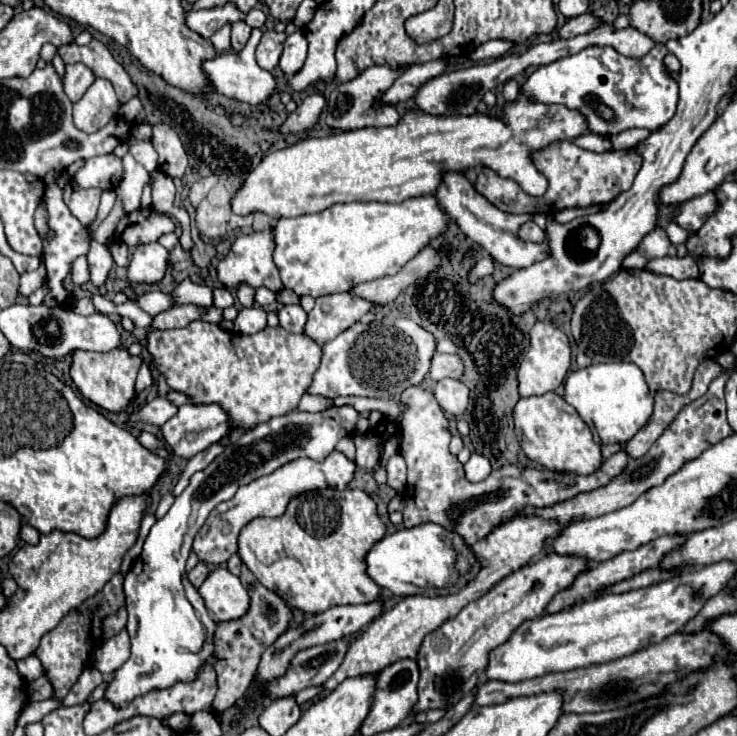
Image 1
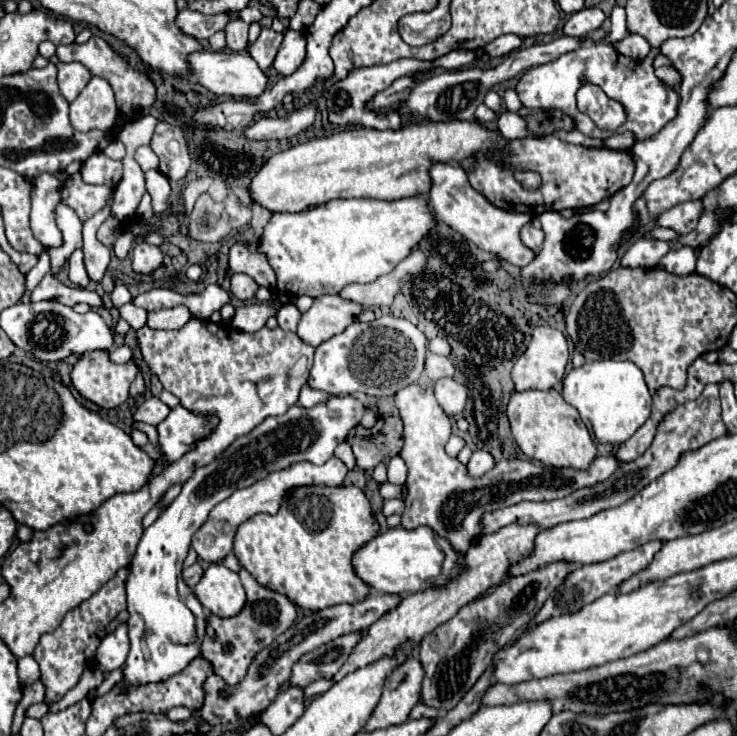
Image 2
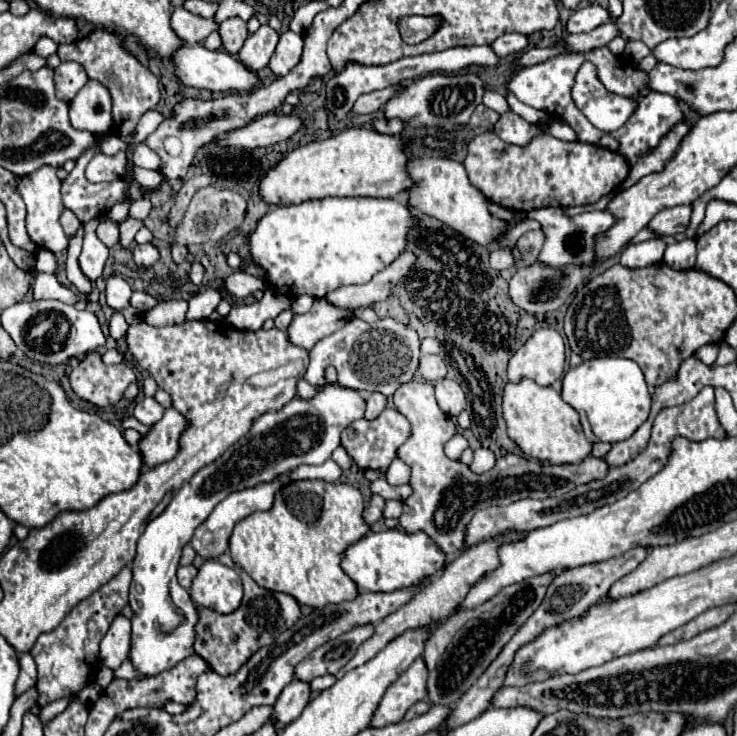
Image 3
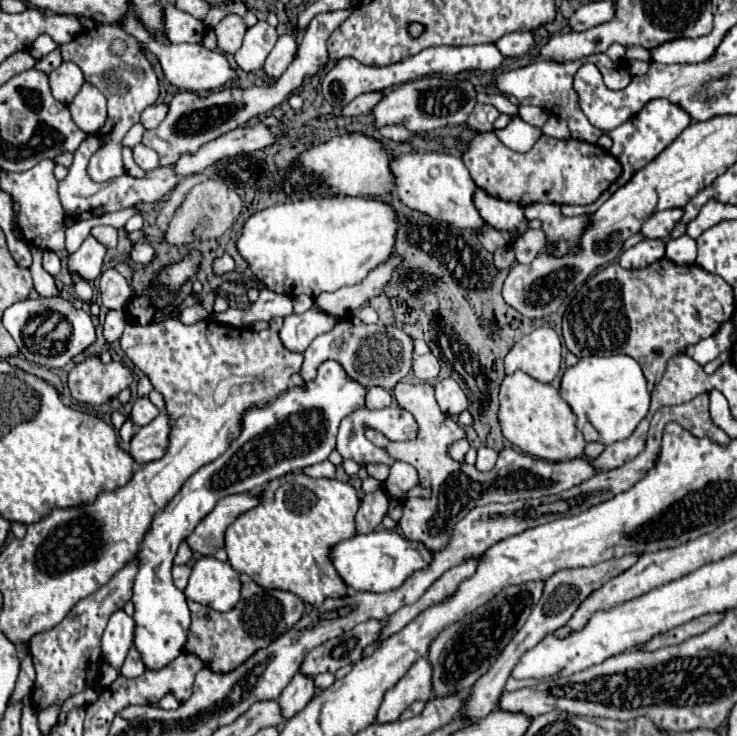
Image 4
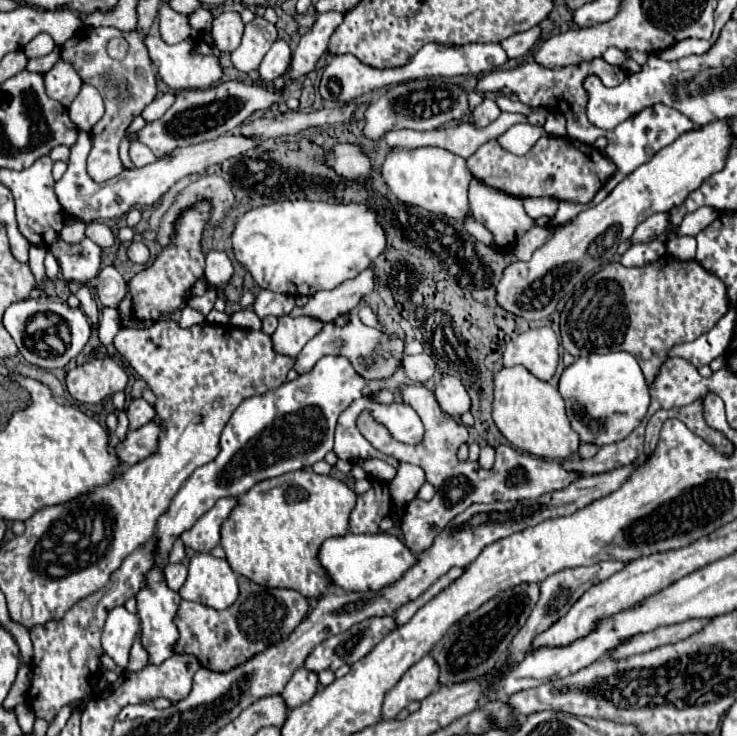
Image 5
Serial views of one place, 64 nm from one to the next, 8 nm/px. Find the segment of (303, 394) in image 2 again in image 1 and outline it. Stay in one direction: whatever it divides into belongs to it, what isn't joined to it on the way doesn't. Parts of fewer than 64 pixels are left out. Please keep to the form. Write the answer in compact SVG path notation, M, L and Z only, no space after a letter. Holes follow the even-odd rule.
M304 394L300 404L298 404L298 410L304 410L304 412L320 412L320 410L326 410L332 406L332 400L330 398L324 398L324 396L316 396L316 394Z

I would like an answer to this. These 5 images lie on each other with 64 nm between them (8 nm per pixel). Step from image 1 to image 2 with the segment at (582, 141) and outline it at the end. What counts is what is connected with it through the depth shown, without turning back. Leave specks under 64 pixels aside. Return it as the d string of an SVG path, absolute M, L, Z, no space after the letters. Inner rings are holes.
M554 130L554 136L558 136L564 142L570 142L570 144L584 144L584 146L596 146L596 148L602 146L602 140L588 138L588 136L580 134L578 130Z

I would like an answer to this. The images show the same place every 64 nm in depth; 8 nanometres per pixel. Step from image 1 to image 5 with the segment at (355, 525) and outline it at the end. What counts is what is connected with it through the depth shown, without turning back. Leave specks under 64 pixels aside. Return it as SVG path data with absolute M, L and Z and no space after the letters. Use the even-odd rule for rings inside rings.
M312 468L294 470L276 478L262 480L254 484L246 494L236 498L236 506L230 516L224 520L220 530L220 544L226 552L226 560L230 562L236 574L250 578L252 582L268 588L292 588L304 594L306 598L314 598L328 588L328 578L320 574L320 562L316 562L316 550L324 538L340 536L348 532L348 514L356 504L356 494L344 482L316 474Z

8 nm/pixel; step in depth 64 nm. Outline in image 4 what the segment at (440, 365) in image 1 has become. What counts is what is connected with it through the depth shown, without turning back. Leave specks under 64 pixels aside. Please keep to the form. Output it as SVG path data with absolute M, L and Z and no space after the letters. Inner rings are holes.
M434 354L416 356L412 360L412 374L422 382L432 382L440 374L440 362Z

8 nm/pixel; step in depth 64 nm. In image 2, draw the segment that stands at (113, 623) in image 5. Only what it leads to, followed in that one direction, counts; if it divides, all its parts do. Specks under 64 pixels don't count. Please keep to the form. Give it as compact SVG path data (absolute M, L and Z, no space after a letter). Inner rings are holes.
M126 622L118 624L110 634L104 636L96 650L96 664L102 672L112 672L116 668L122 668L126 662L130 650L128 642L128 628Z

